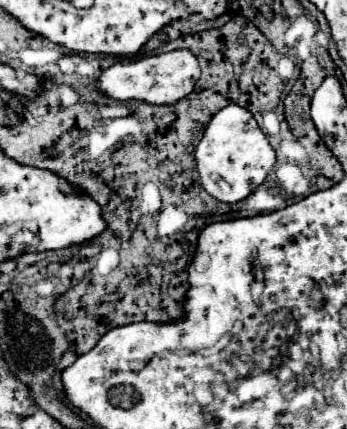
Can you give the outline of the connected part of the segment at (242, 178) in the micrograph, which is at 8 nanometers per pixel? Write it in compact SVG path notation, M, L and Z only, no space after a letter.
M229 104L227 108L219 110L207 124L205 136L195 150L195 162L203 188L217 200L235 204L239 200L245 200L251 192L255 192L259 184L265 182L275 164L275 150L257 126L253 114L247 108Z

